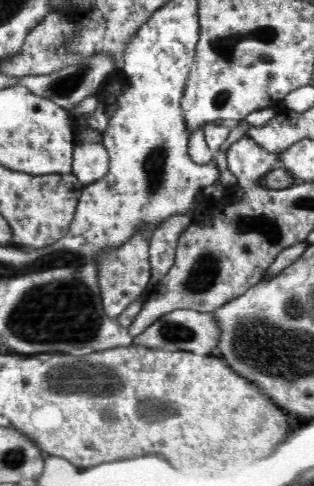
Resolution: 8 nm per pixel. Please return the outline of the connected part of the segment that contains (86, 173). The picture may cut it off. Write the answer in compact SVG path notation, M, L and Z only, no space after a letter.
M75 140L71 173L85 186L104 178L109 168L109 153L104 144Z

